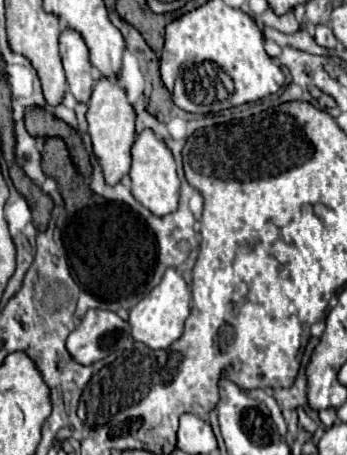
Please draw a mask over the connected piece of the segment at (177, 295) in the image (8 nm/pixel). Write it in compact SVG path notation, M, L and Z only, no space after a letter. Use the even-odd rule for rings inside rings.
M169 268L163 276L163 280L141 300L129 310L129 324L131 324L131 336L137 342L147 344L153 350L165 350L169 348L183 332L185 320L191 314L191 290L185 284L183 276L175 270Z

